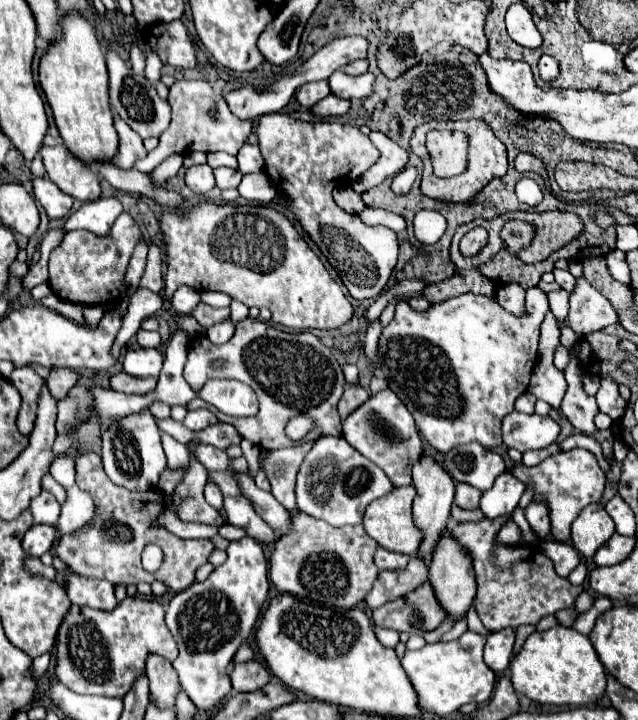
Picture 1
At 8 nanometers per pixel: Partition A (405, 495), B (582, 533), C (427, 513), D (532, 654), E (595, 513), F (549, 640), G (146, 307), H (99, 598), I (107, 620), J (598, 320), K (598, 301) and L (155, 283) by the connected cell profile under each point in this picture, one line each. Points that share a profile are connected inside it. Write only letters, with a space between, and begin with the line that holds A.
A
B E
C
D F
G
H
I
J K
L

